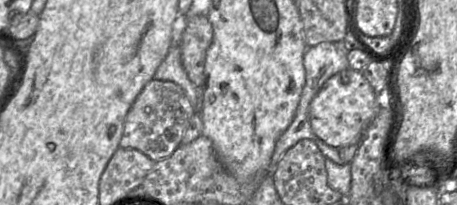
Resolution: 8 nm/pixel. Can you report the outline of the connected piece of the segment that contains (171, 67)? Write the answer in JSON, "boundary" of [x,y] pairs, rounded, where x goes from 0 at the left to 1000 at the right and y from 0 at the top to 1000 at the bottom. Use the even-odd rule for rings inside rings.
{"boundary":[[[376,220],[365,273],[344,332],[337,380],[387,405],[405,449],[422,522],[429,512],[429,415],[414,385],[396,283],[392,220]]]}

